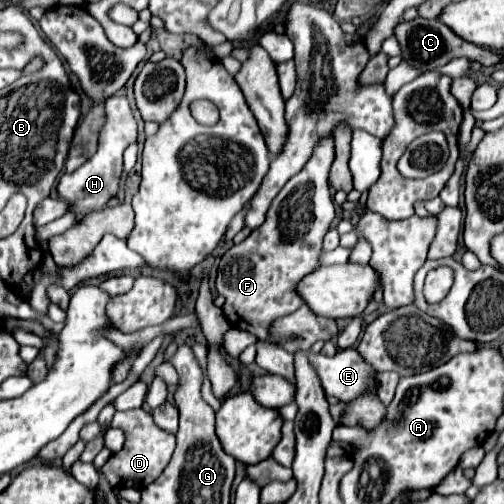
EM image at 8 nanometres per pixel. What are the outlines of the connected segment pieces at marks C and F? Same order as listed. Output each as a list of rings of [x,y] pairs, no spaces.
[[[419,16],[415,20],[409,20],[409,22],[401,20],[395,26],[393,36],[397,38],[397,42],[401,46],[401,58],[405,62],[409,62],[413,68],[423,70],[423,72],[441,68],[441,66],[449,64],[451,60],[455,60],[455,58],[469,58],[473,62],[481,62],[483,66],[497,64],[503,58],[501,54],[497,54],[493,50],[487,50],[487,48],[465,42],[463,38],[453,34],[453,30],[449,30],[449,26],[445,26],[441,20],[425,20],[425,18],[419,18]]]
[[[333,136],[319,140],[319,146],[315,148],[303,170],[289,178],[289,182],[271,202],[265,222],[255,228],[249,238],[231,246],[221,256],[215,286],[217,292],[225,296],[223,312],[235,328],[247,330],[259,340],[265,340],[265,334],[269,334],[269,326],[277,318],[289,316],[305,304],[297,294],[297,282],[317,270],[319,258],[323,254],[323,236],[327,234],[335,218],[335,204],[331,200],[327,184],[333,156]]]

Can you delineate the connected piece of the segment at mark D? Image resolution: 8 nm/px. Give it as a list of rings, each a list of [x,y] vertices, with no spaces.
[[[135,408],[127,412],[115,412],[111,426],[123,428],[125,430],[125,446],[123,450],[115,452],[107,464],[103,466],[103,474],[107,476],[111,486],[121,486],[121,488],[137,488],[143,490],[149,486],[153,480],[161,476],[161,472],[167,468],[173,450],[175,450],[175,436],[165,434],[159,430],[151,418],[151,412],[145,408]]]

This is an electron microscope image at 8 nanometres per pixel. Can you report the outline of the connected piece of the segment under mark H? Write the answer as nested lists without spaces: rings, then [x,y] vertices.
[[[111,96],[105,102],[107,108],[107,124],[99,136],[99,148],[95,156],[91,156],[81,168],[75,172],[65,172],[57,184],[57,194],[63,202],[67,202],[67,212],[75,214],[75,222],[81,222],[91,212],[105,208],[119,192],[119,180],[123,172],[123,152],[125,148],[137,140],[137,122],[133,118],[131,106],[125,96]]]

